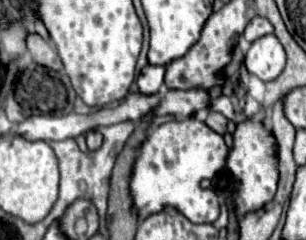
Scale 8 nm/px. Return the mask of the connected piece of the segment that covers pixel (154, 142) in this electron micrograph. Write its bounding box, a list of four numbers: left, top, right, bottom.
[130,118,228,224]

